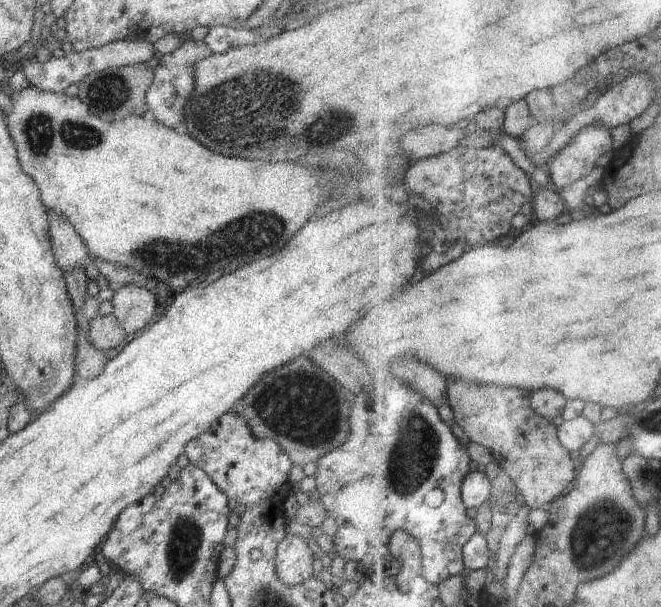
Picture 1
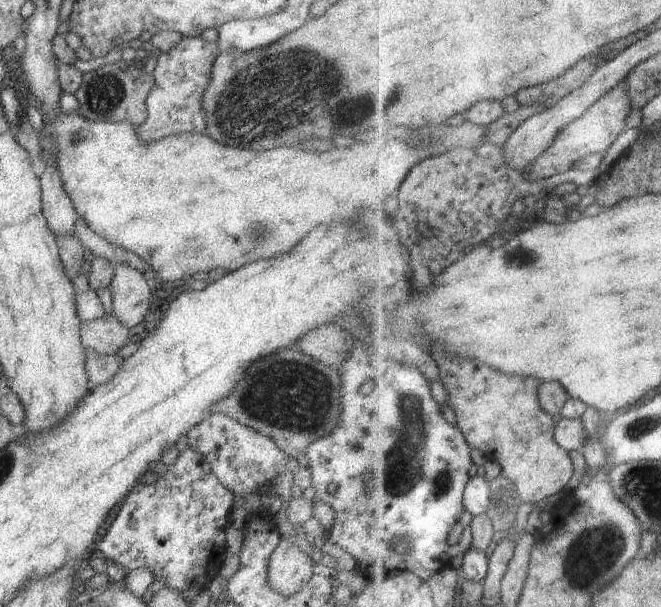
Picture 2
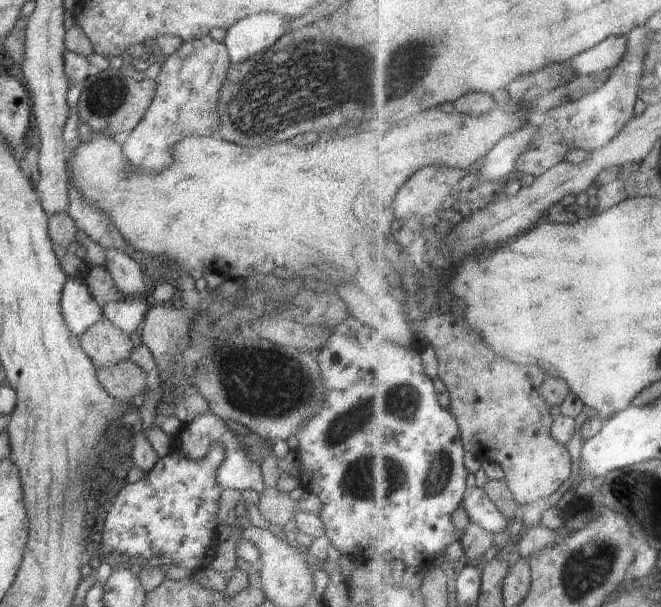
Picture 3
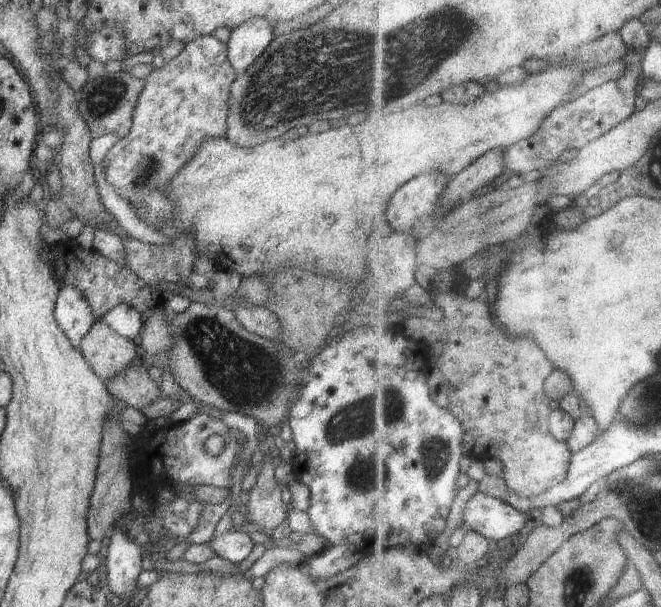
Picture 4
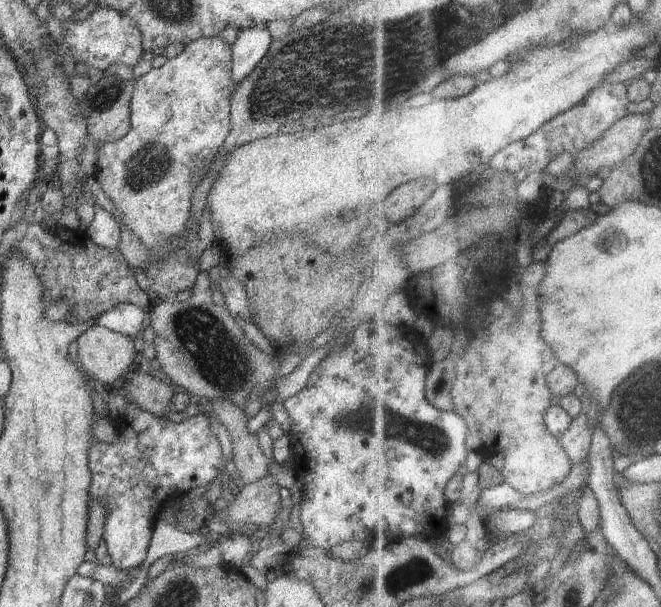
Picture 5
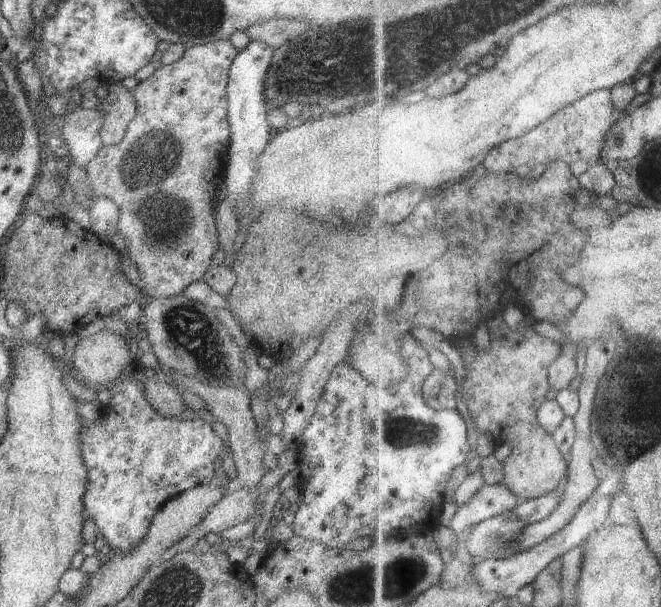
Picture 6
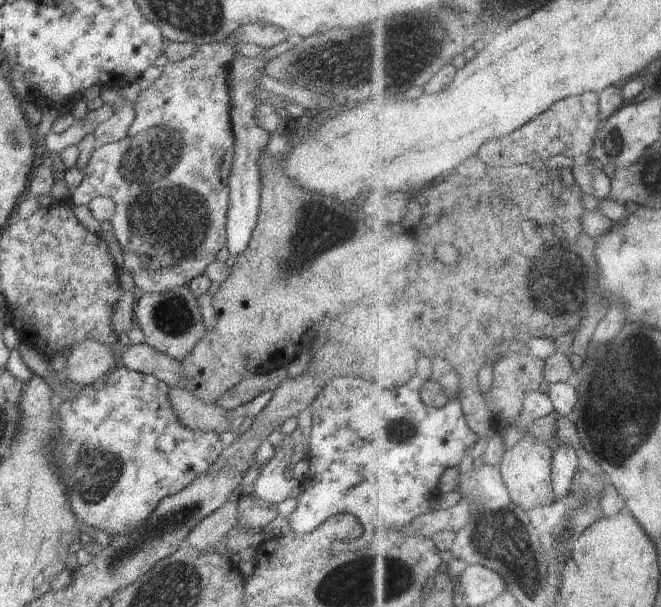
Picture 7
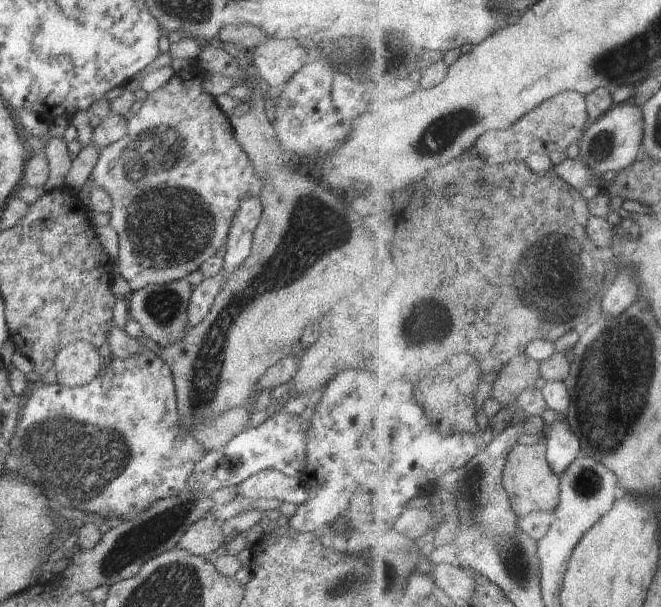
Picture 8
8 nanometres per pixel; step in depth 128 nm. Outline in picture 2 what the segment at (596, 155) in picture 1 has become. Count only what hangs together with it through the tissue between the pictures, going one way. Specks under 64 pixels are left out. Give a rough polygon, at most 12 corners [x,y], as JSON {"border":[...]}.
{"border":[[628,88],[616,90],[560,132],[529,176],[548,178],[608,152],[628,130]]}

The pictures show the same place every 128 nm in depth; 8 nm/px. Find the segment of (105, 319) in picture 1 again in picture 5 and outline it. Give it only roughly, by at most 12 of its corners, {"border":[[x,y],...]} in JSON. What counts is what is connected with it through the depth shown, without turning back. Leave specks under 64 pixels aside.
{"border":[[95,322],[77,338],[79,364],[98,386],[118,386],[137,340]]}

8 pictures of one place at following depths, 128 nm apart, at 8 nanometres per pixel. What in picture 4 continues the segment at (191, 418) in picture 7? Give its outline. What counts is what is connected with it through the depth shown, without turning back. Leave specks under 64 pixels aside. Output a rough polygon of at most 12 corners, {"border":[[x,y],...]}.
{"border":[[144,368],[103,380],[112,396],[139,411],[164,396]]}

